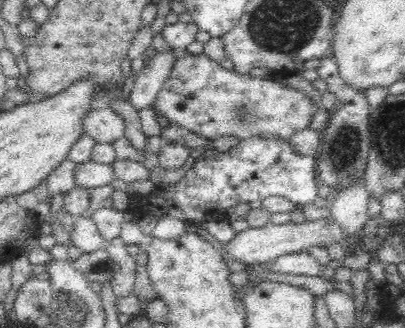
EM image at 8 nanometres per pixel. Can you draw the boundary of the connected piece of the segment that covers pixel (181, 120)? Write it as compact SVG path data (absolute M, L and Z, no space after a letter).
M188 53L175 59L173 69L151 107L170 123L212 140L221 135L232 135L240 140L255 135L289 140L297 131L309 127L318 109L315 102L299 89L267 77L260 79L222 68L220 63L203 53Z

